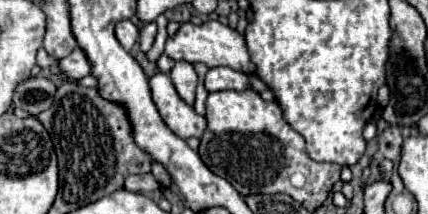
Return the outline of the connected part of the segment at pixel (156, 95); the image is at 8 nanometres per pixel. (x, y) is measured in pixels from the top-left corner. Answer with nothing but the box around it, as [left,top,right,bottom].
[150,72,206,138]

